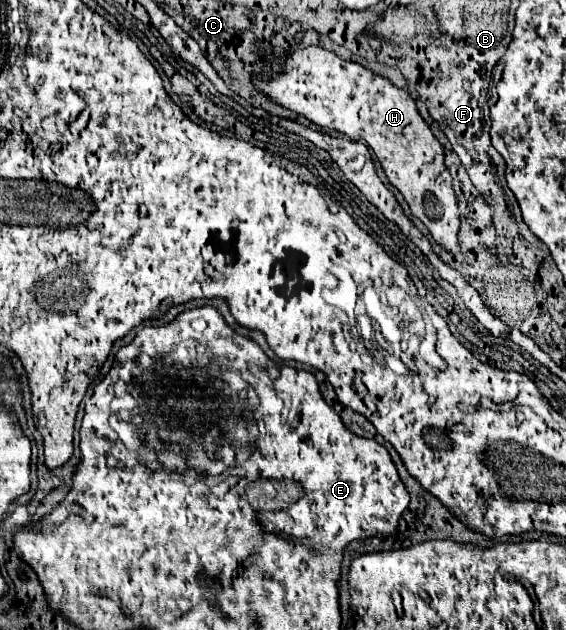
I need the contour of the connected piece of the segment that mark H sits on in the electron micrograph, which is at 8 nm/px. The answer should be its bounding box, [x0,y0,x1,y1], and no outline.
[256,46,458,250]

